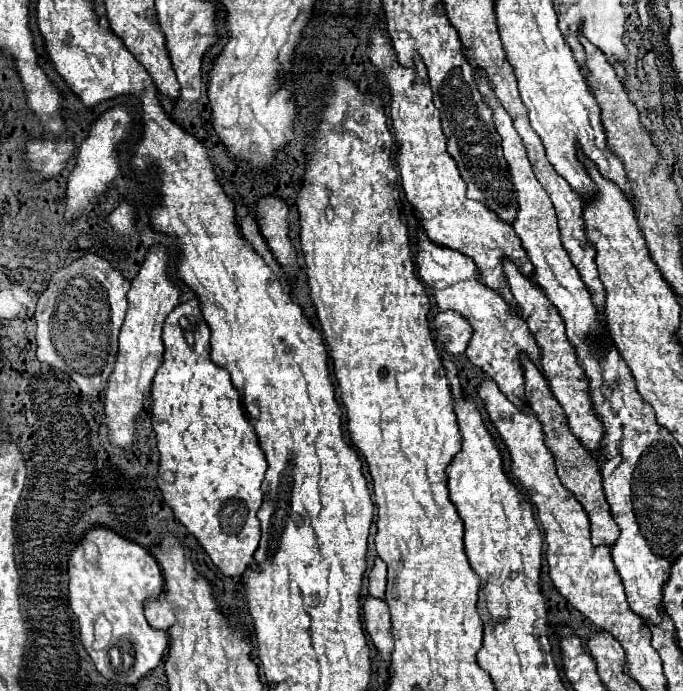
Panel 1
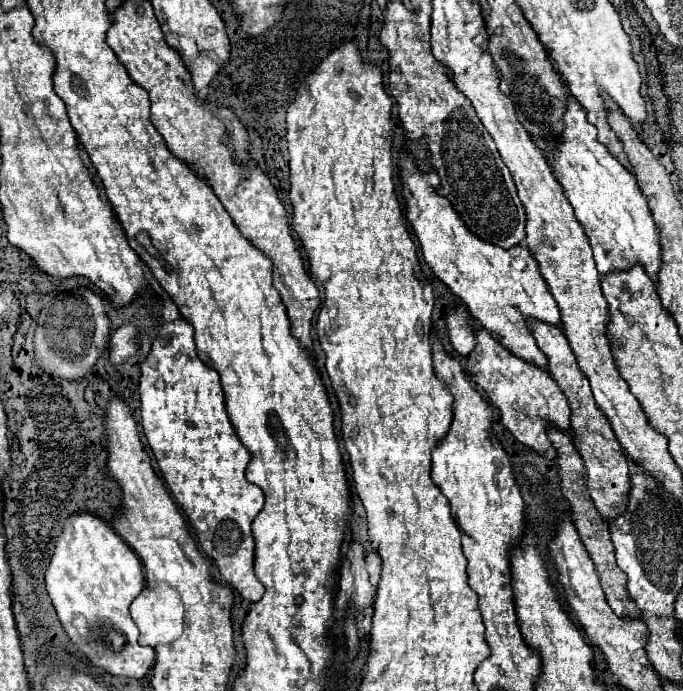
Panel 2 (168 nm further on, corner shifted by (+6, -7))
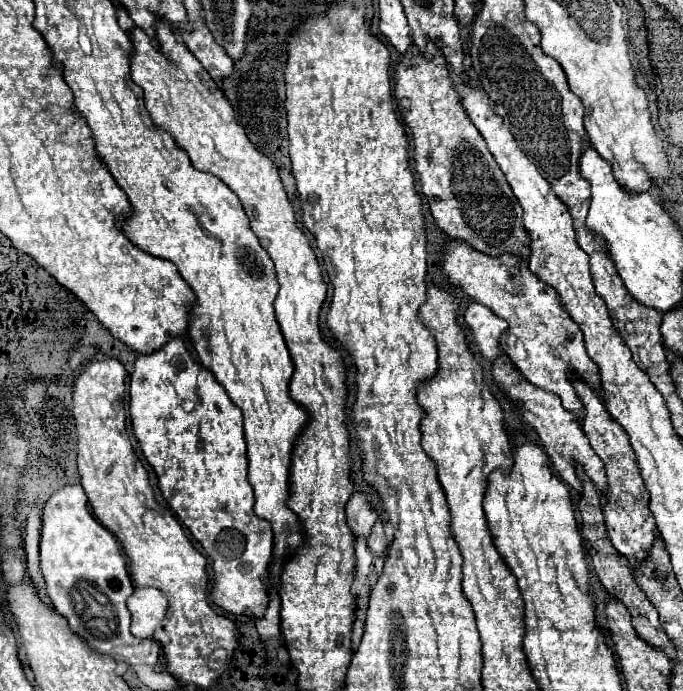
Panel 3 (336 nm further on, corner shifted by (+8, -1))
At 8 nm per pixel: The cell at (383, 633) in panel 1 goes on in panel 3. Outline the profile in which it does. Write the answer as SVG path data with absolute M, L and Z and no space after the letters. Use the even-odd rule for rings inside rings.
M354 493L350 501L346 503L346 515L348 515L348 525L354 531L356 537L368 537L370 527L376 523L378 515L374 505L368 501L364 493Z

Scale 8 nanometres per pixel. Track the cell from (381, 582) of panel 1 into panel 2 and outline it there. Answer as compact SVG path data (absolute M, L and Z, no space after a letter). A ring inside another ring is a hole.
M372 551L366 555L366 571L370 575L370 585L376 587L378 581L380 581L380 559L378 559L378 553Z

